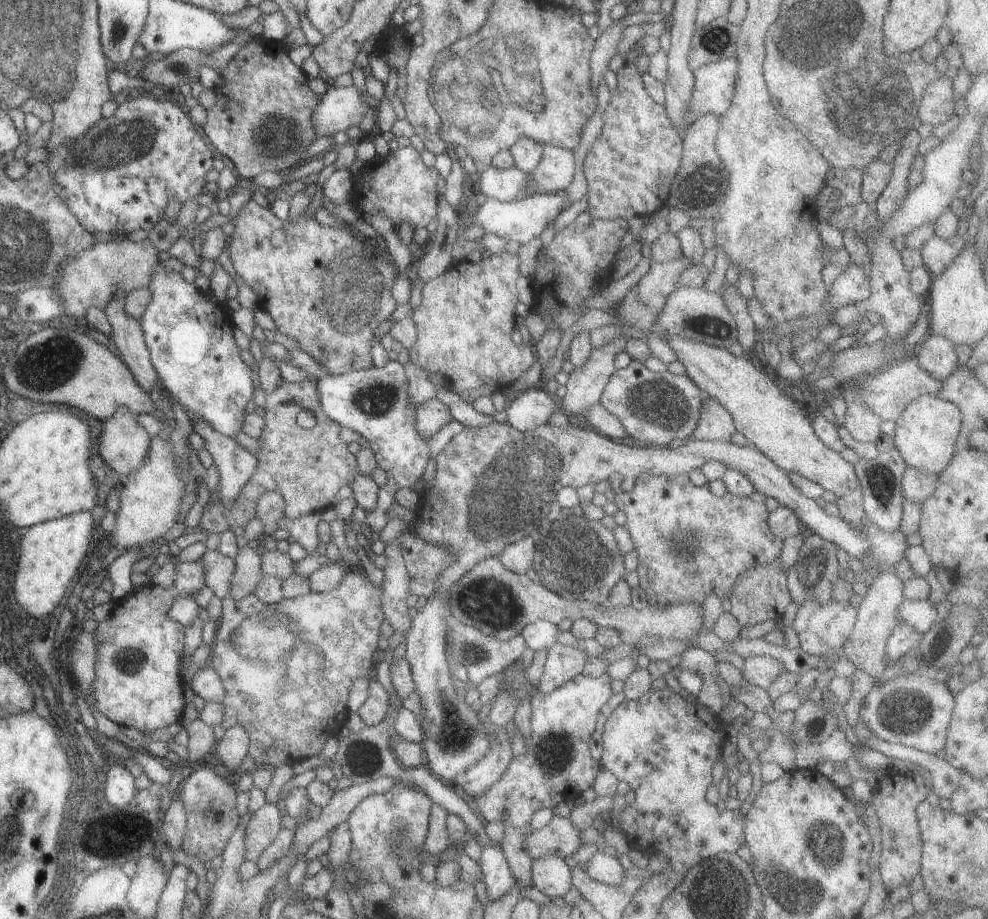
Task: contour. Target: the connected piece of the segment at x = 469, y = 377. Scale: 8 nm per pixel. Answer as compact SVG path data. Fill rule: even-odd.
M506 251L499 252L499 254L491 254L489 258L480 259L476 263L470 263L469 260L461 259L459 263L453 263L445 272L431 278L431 280L423 284L421 302L419 302L419 305L415 306L410 313L411 322L413 322L413 325L416 328L416 338L415 342L413 342L408 349L409 361L413 362L416 366L419 366L422 370L425 370L427 374L437 373L444 376L447 388L452 392L455 392L455 394L457 394L466 404L471 404L480 396L489 397L497 391L506 391L510 383L527 371L536 360L532 344L513 344L510 340L511 330L515 327L513 323L515 304L518 302L515 288L515 280L520 276L518 265L518 256L516 254L509 254Z

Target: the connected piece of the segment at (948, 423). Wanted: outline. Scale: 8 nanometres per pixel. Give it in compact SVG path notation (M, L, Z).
M923 394L913 398L903 412L899 414L895 423L893 445L899 452L905 466L923 470L928 474L939 475L951 461L951 454L955 452L960 430L960 413L953 402L942 400L931 394Z

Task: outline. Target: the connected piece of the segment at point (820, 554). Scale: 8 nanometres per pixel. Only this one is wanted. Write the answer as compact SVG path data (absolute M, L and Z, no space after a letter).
M814 533L806 538L797 552L793 566L787 569L786 588L790 594L790 600L797 605L801 604L805 598L811 598L817 603L830 600L833 584L840 576L838 567L840 556L840 551L835 544L825 541Z

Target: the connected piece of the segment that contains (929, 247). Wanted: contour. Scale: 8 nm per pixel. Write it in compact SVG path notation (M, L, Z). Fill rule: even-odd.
M931 234L923 246L919 246L919 254L923 262L923 267L930 275L938 276L947 269L947 266L955 260L959 250L965 246L967 236L955 235L951 238L939 238Z

